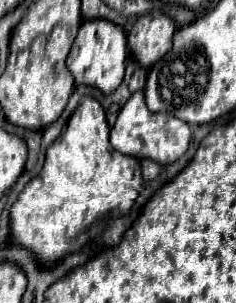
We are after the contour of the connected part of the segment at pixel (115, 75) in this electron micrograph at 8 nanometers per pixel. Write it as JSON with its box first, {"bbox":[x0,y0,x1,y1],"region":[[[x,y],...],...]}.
{"bbox":[67,20,127,94],"region":[[[85,20],[71,46],[67,68],[75,78],[75,84],[87,84],[99,88],[103,94],[111,94],[123,80],[127,62],[127,36],[123,26],[109,24],[109,20]]]}

